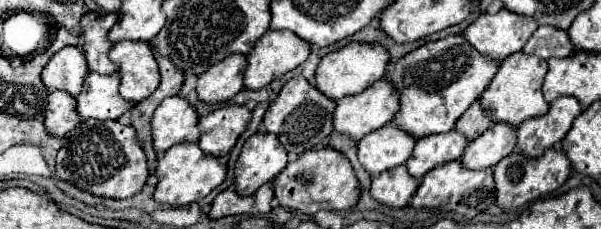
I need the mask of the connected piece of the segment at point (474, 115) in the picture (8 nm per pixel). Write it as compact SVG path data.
M479 99L465 111L463 119L459 119L459 123L455 123L455 129L461 131L467 141L473 141L475 137L479 137L481 133L485 133L489 127L493 125L493 119L491 115L487 115L483 109L481 109L481 103Z

